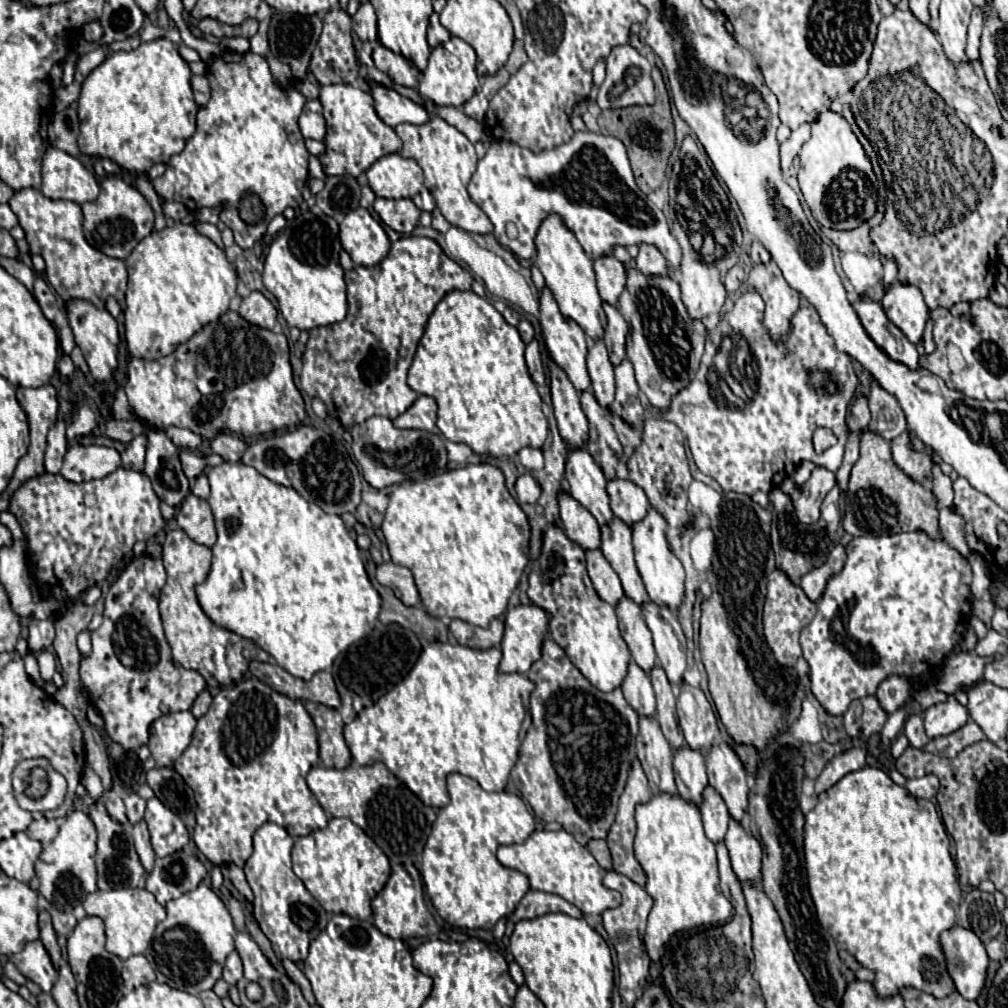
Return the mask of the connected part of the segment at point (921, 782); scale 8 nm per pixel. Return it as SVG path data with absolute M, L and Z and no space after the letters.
M922 776L922 778L910 778L906 780L906 790L916 798L932 798L938 790L938 778L936 776Z

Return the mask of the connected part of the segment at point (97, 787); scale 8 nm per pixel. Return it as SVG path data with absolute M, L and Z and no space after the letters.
M86 763L83 771L81 783L86 788L89 795L94 798L96 802L98 802L98 799L104 792L104 788L100 778L93 772L88 763Z

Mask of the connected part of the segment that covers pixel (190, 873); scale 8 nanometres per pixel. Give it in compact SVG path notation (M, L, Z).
M174 852L166 858L156 858L154 870L146 878L146 890L150 890L158 904L166 904L184 892L194 890L206 876L206 868L194 856L186 852Z

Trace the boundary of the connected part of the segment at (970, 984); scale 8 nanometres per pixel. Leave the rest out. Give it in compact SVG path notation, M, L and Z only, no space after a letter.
M954 926L940 936L948 972L966 1000L978 1000L988 976L988 954L972 930Z

